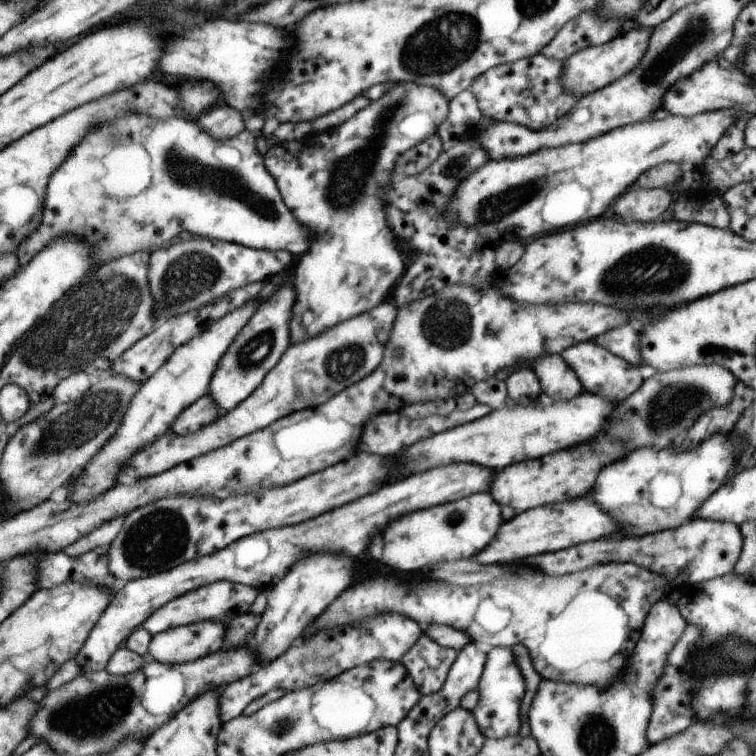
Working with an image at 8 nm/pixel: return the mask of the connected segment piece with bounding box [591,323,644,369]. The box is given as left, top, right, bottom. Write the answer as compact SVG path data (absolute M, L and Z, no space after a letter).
M630 323L616 327L612 331L606 331L591 340L596 340L600 346L606 344L606 348L610 348L610 352L614 352L616 356L622 357L627 363L633 364L639 369L640 362L644 362L644 358L640 356L642 354L640 331Z

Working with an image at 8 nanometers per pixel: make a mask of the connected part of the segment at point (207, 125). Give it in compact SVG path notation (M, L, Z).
M216 106L210 112L202 114L202 118L198 118L198 124L201 129L205 129L218 140L229 139L241 134L245 128L242 116L238 116L238 112L234 112L234 108L228 106Z

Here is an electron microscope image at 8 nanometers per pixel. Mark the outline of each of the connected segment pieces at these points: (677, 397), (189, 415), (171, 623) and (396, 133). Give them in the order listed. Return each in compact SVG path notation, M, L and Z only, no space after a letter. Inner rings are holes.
M714 363L678 367L672 371L658 372L658 376L656 372L647 374L638 390L621 402L610 419L610 426L601 433L601 439L554 452L538 460L512 464L510 468L504 468L496 474L489 492L498 504L512 506L520 513L526 508L529 510L534 506L544 506L546 502L554 504L582 498L592 490L597 476L609 464L617 463L639 446L665 449L676 443L701 414L732 403L736 386L737 378L733 372Z
M206 395L198 399L189 408L186 408L181 416L178 416L178 419L172 424L172 430L184 436L190 434L190 432L200 430L200 428L210 424L222 414L224 414L224 411L219 409L215 402Z
M232 581L214 582L214 584L207 584L204 587L187 592L177 599L172 599L160 610L157 610L143 625L148 627L150 632L153 632L155 635L161 635L162 632L168 629L200 621L228 624L236 616L250 612L250 606L252 606L256 594L258 592L254 588L250 588L250 586L242 583L232 584Z
M397 83L392 90L383 94L378 100L373 100L370 105L362 110L359 110L352 118L349 118L346 122L343 122L340 126L337 126L334 130L330 130L325 134L318 134L312 136L306 136L301 141L280 141L274 143L266 152L264 156L264 166L268 171L276 178L278 186L280 186L280 193L286 198L285 203L290 204L290 208L294 208L297 219L304 224L310 226L312 232L316 232L316 242L314 242L314 248L310 248L310 252L306 252L306 256L302 256L300 264L293 266L294 272L292 272L292 282L296 284L296 304L294 304L292 320L290 320L290 342L297 345L298 343L306 342L308 339L317 337L328 329L331 329L337 324L350 320L351 318L360 316L361 314L370 312L371 309L380 306L382 303L390 302L388 294L392 296L392 288L396 286L398 278L404 274L404 260L402 260L402 254L398 250L398 244L394 240L394 234L386 222L386 216L384 216L384 204L380 200L380 196L384 194L382 188L392 180L397 179L396 168L398 168L398 160L402 159L402 156L406 155L406 152L410 152L414 147L420 146L420 144L426 142L426 140L432 138L438 134L441 127L444 126L445 120L449 116L450 112L450 100L449 96L442 93L441 90L416 83Z

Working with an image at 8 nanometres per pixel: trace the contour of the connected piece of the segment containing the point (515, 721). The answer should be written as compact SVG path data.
M511 648L487 650L487 661L479 682L480 700L472 711L476 722L486 738L501 739L514 736L521 727L521 702L526 690L526 683Z

